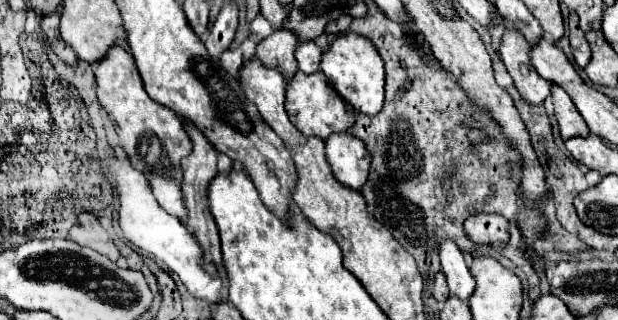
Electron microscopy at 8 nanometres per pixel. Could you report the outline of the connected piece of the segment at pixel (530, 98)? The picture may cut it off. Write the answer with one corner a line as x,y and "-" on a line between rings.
506,31
500,43
500,59
504,61
510,77
514,79
518,93
528,103
544,105
546,97
552,93
552,83
548,83
534,71
528,59
530,45
522,37
524,35
518,31

